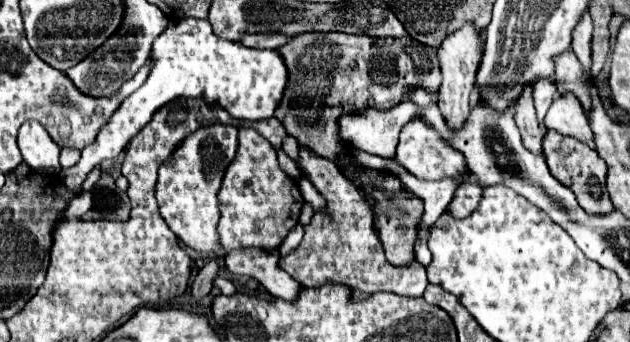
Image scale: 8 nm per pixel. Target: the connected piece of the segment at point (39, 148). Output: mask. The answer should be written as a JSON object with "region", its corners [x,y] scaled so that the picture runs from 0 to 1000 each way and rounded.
{"region":[[[46,351],[30,374],[27,421],[33,439],[37,474],[52,503],[97,503],[97,480],[94,480],[97,433],[56,351]]]}

